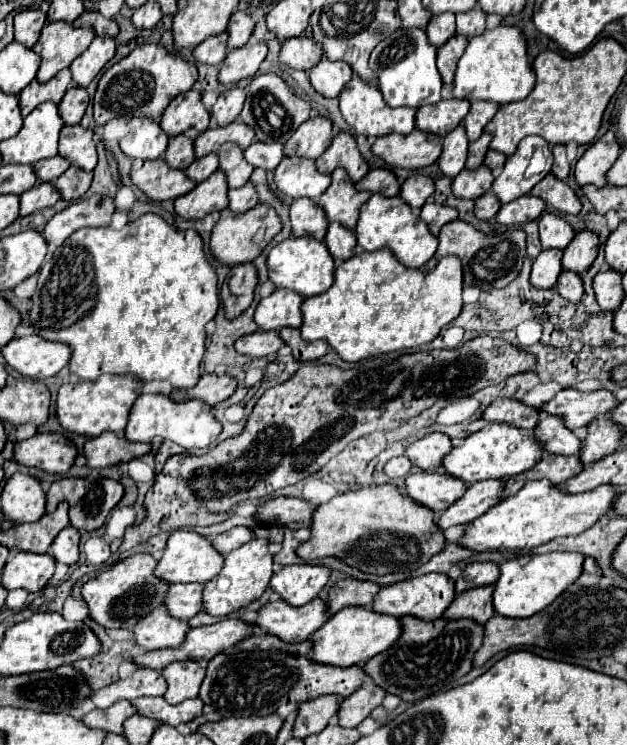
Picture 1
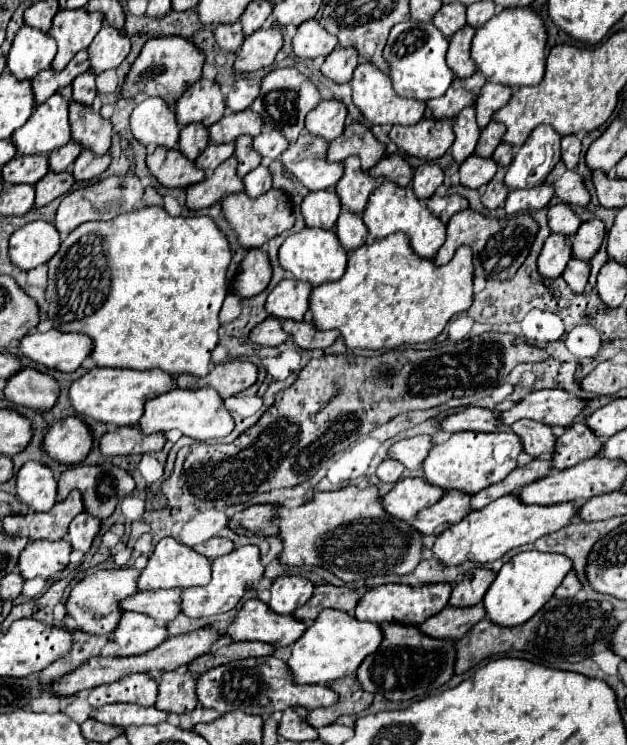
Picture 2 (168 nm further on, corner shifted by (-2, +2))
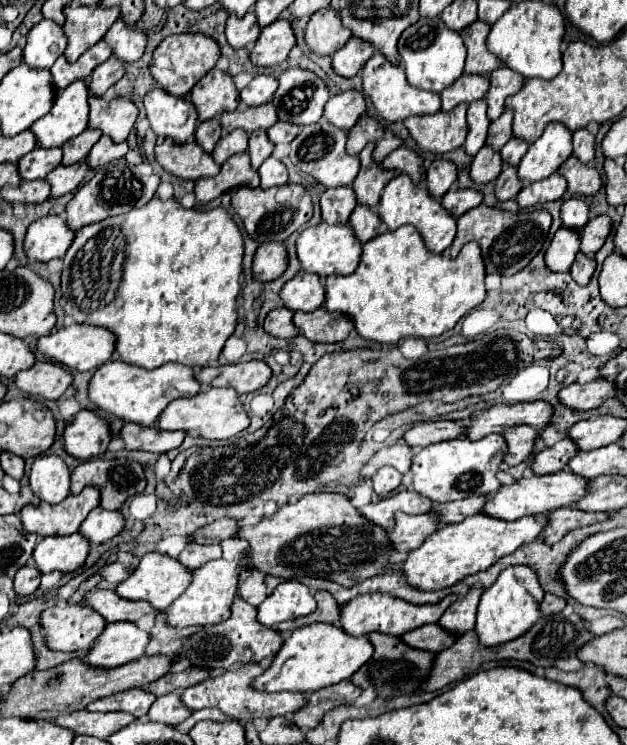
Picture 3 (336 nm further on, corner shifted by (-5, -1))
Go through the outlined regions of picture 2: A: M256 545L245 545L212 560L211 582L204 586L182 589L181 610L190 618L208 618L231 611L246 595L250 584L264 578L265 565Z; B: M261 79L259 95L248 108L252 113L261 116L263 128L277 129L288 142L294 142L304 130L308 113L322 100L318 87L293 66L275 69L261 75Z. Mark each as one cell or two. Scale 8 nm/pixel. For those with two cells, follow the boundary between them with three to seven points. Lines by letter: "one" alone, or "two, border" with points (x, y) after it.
A: one
B: one

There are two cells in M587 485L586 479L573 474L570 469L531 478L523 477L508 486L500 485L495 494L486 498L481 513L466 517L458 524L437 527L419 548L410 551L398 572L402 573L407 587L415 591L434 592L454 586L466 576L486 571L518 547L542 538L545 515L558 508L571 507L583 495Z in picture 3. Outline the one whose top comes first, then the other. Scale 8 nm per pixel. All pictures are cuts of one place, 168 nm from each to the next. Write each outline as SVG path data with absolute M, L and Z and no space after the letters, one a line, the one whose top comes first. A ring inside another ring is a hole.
M570 469L561 470L554 474L534 475L531 478L517 479L513 484L498 488L495 494L490 494L483 504L481 513L490 519L511 522L522 517L546 515L548 512L562 507L571 507L575 500L583 495L588 481L573 474Z
M482 513L473 514L458 524L437 527L436 531L423 540L419 548L410 551L398 572L402 573L407 587L415 591L441 591L461 582L466 576L486 571L502 557L515 552L518 547L542 538L541 532L545 523L545 515L522 517L507 522L490 519L490 516Z

